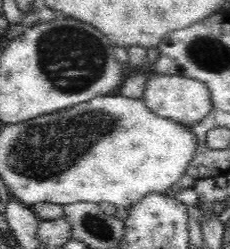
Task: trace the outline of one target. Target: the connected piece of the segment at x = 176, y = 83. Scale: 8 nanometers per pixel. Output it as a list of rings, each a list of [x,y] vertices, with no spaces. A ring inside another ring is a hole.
[[[149,73],[142,99],[151,112],[185,125],[198,123],[212,111],[211,93],[207,85],[194,78],[179,75]]]

